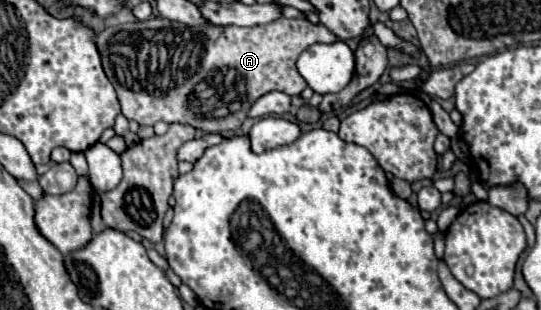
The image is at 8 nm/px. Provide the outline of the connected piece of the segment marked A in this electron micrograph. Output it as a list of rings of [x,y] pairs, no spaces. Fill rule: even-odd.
[[[153,17],[147,21],[133,21],[133,23],[123,23],[123,25],[113,25],[103,29],[101,33],[95,35],[95,45],[99,49],[101,55],[101,63],[103,63],[103,71],[107,75],[107,79],[111,81],[111,85],[117,91],[119,103],[121,103],[121,111],[129,121],[137,121],[139,125],[155,125],[157,121],[165,121],[165,123],[183,123],[183,125],[191,125],[195,129],[203,129],[205,133],[221,133],[221,131],[237,131],[241,127],[241,123],[247,119],[247,111],[251,109],[251,105],[265,93],[269,91],[283,91],[287,95],[299,95],[305,87],[307,81],[299,75],[297,71],[297,57],[311,45],[315,43],[335,43],[337,37],[325,27],[325,25],[313,25],[307,19],[287,19],[287,17],[279,17],[279,21],[267,23],[267,25],[255,25],[255,27],[237,27],[237,25],[203,25],[203,29],[195,29],[189,25],[179,25],[177,21],[167,21],[163,17]]]

